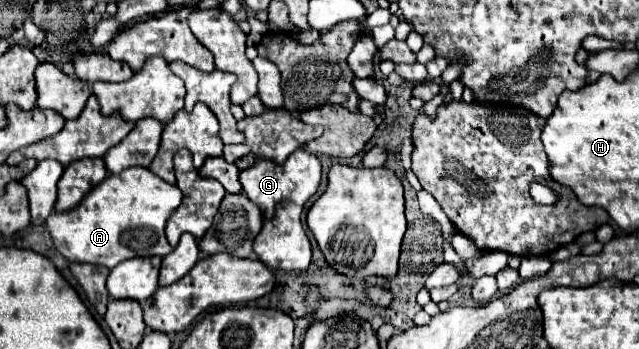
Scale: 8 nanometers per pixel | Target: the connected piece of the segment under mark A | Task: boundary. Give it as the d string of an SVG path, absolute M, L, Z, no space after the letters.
M129 167L117 175L107 175L107 179L91 189L75 209L49 215L47 229L57 251L65 259L113 269L117 263L131 257L165 257L171 253L171 245L165 237L165 223L179 205L181 191L177 185L169 185L151 169Z

